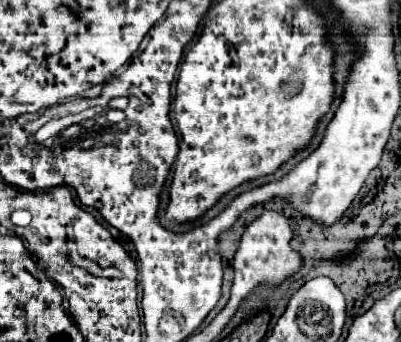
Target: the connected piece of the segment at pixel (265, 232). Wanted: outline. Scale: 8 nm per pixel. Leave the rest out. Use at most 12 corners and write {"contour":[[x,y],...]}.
{"contour":[[265,211],[239,243],[231,295],[275,289],[301,269],[285,215]]}

